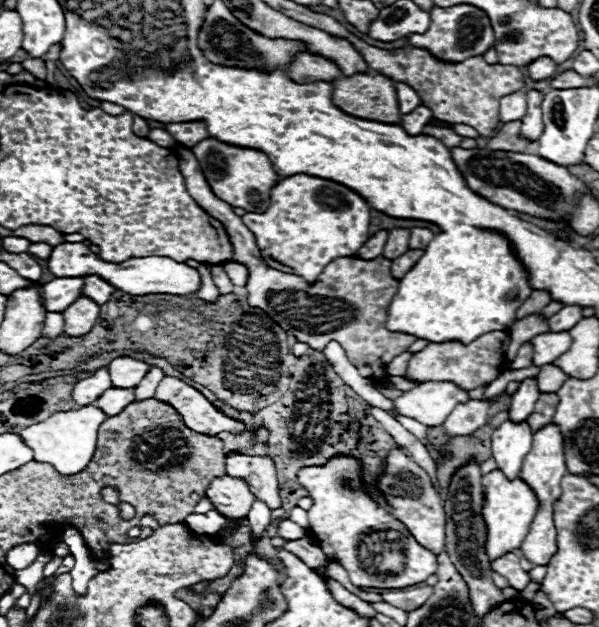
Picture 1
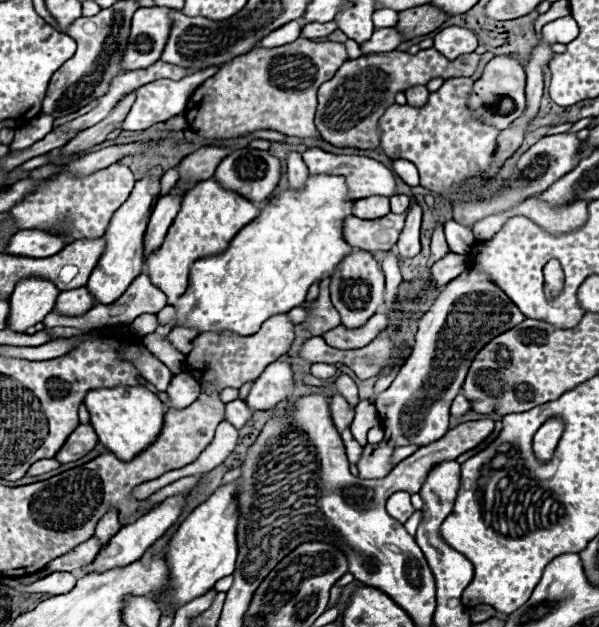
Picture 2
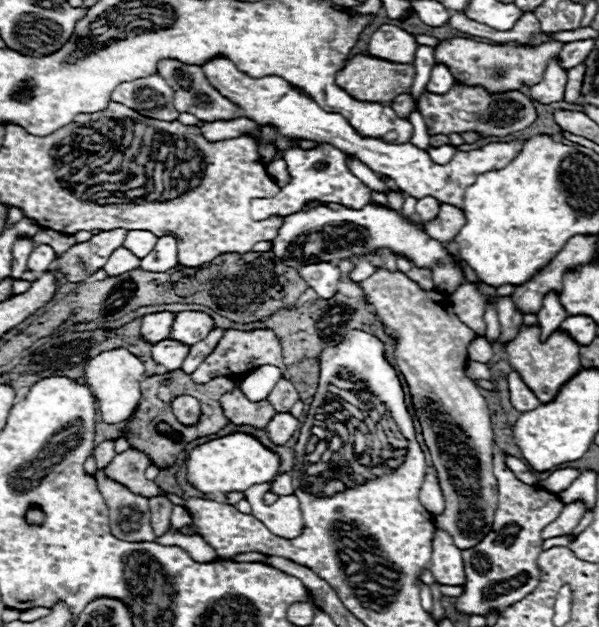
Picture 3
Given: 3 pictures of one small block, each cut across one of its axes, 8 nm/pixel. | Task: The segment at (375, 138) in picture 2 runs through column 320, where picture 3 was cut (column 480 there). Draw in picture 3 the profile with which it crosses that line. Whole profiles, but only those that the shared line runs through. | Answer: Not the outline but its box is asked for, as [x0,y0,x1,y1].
[390,84,538,138]

